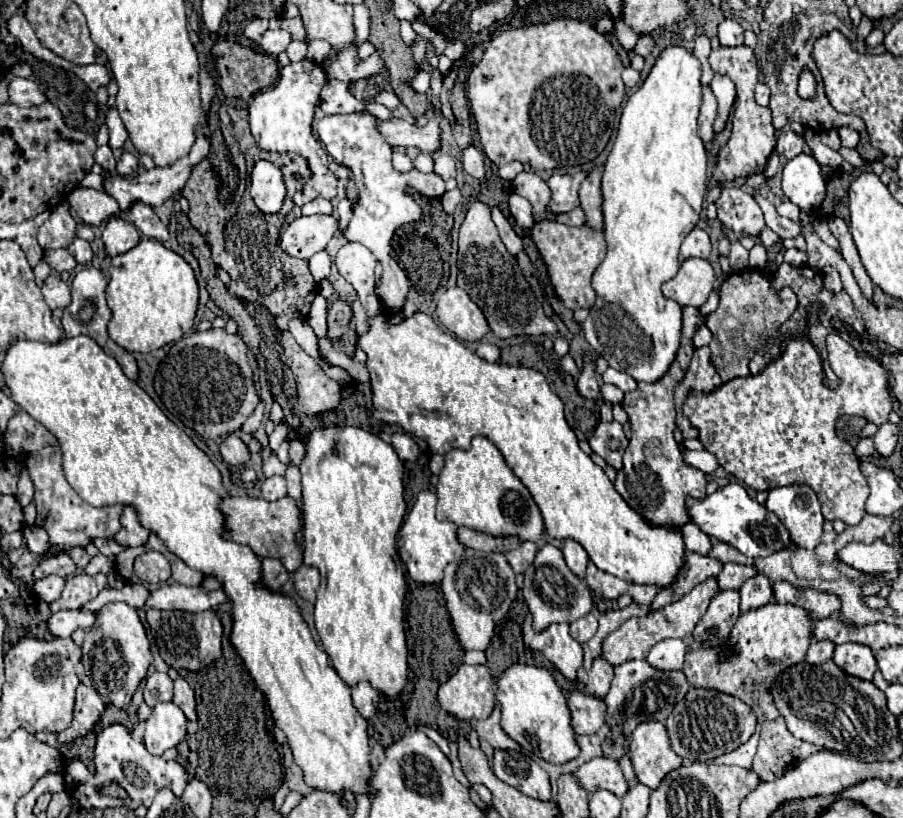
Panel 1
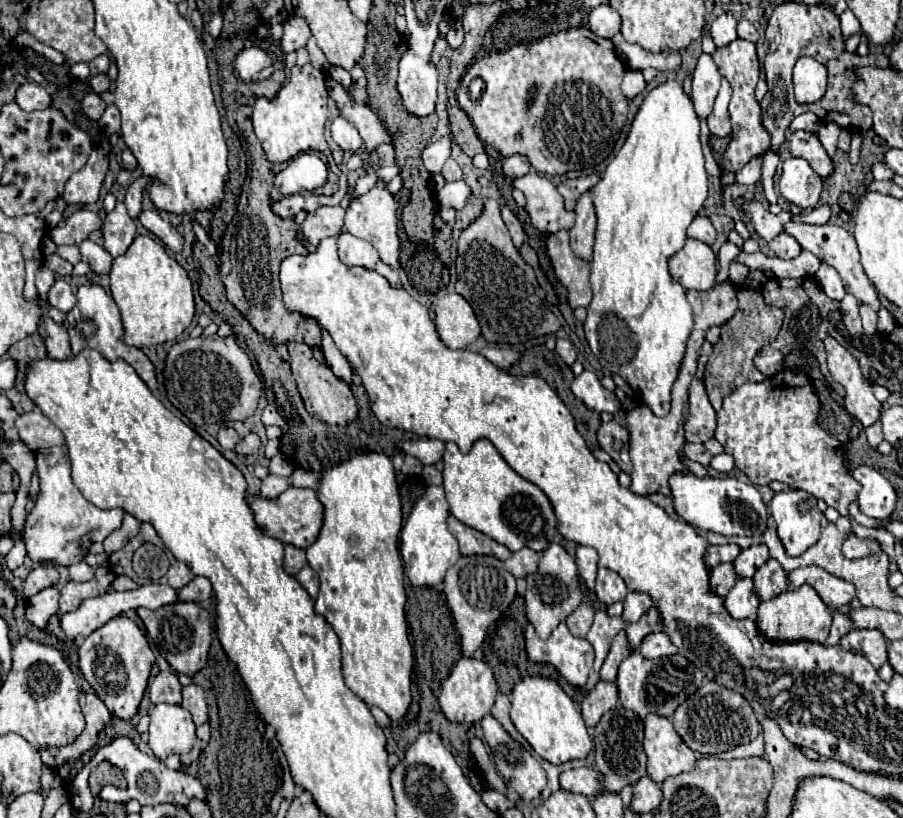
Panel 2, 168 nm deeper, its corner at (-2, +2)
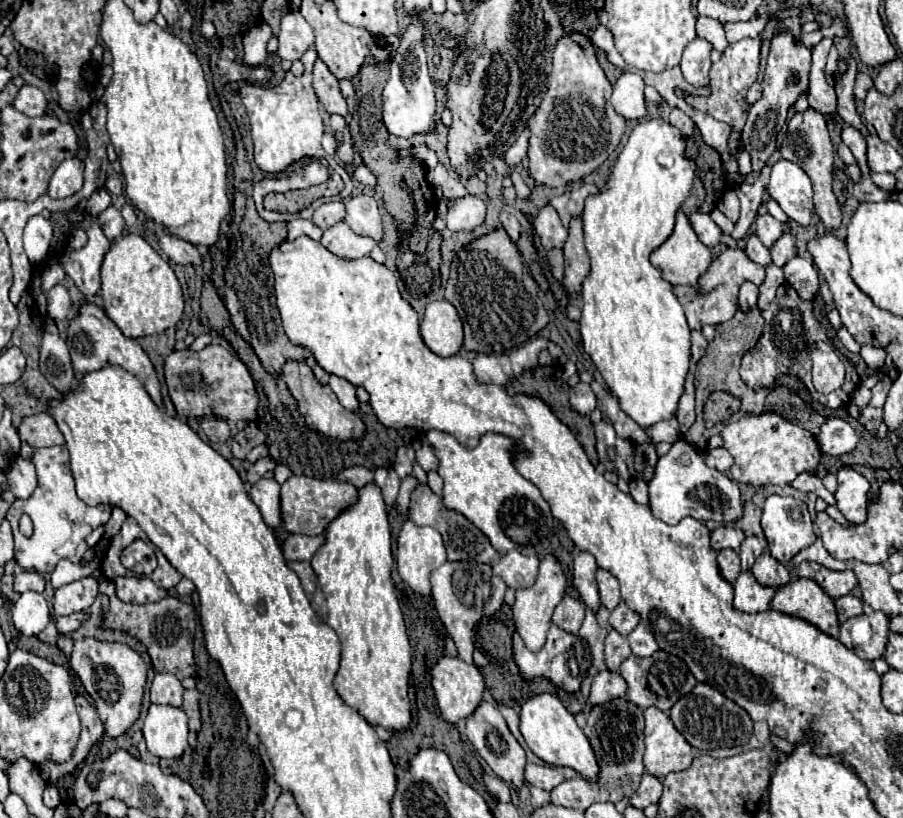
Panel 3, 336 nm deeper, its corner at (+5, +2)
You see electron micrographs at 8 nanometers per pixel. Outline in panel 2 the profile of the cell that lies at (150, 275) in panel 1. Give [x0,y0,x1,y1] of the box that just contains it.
[111,236,195,348]

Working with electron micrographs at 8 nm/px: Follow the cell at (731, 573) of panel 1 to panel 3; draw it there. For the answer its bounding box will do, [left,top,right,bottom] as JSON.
[740,536,764,572]

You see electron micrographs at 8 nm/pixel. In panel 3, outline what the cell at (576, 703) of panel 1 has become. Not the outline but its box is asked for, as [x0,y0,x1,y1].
[588,670,626,706]

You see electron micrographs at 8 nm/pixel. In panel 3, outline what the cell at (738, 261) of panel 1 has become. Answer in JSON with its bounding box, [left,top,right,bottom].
[710,210,734,234]

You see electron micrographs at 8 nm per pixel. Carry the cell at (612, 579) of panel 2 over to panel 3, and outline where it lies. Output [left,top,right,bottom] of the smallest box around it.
[596,570,620,610]

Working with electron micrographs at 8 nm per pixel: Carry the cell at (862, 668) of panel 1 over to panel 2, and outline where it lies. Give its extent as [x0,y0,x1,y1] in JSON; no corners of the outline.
[839,628,887,668]

